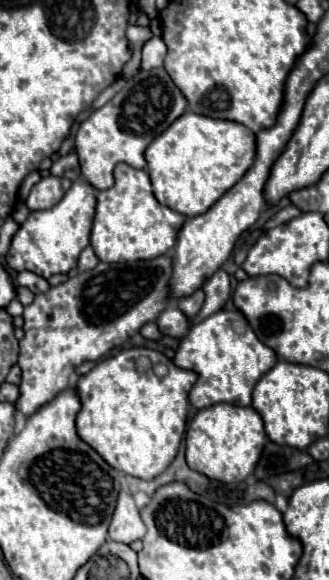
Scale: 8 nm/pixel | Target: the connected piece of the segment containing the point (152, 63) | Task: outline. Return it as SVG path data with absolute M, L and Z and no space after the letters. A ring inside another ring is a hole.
M152 37L142 49L142 69L148 71L154 67L162 67L166 51L166 43L160 37Z

